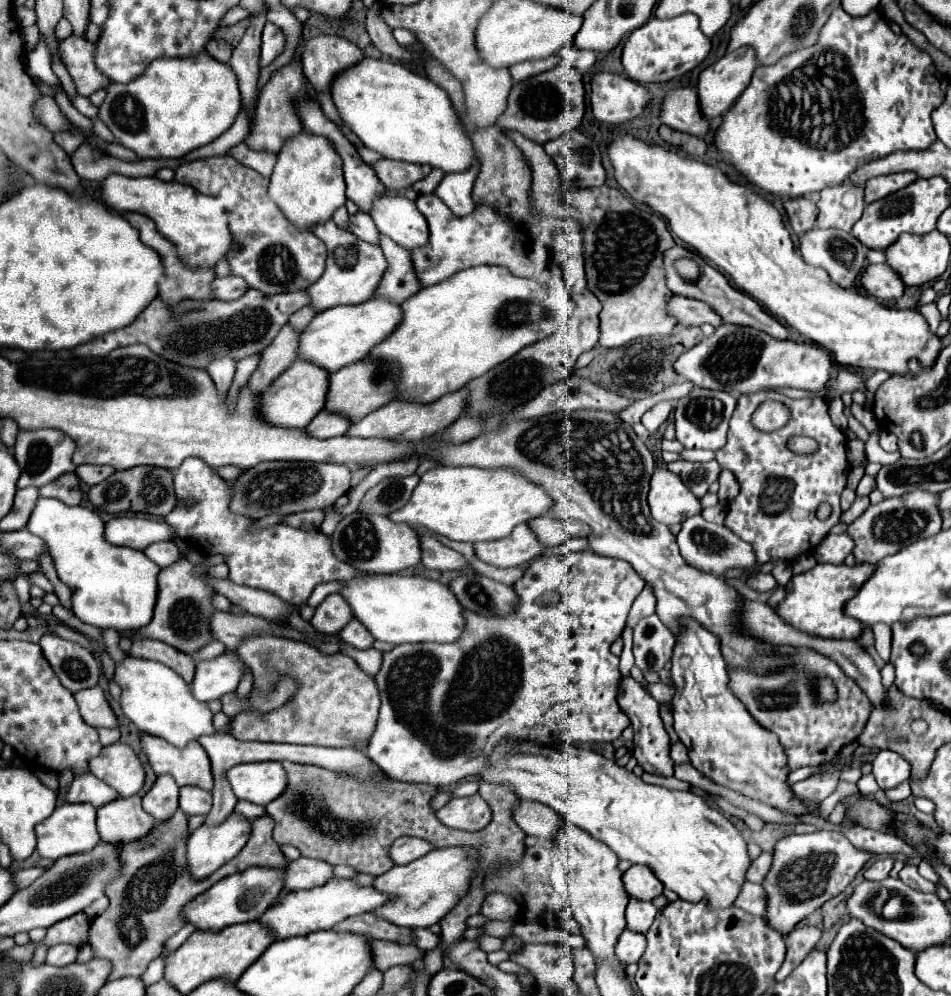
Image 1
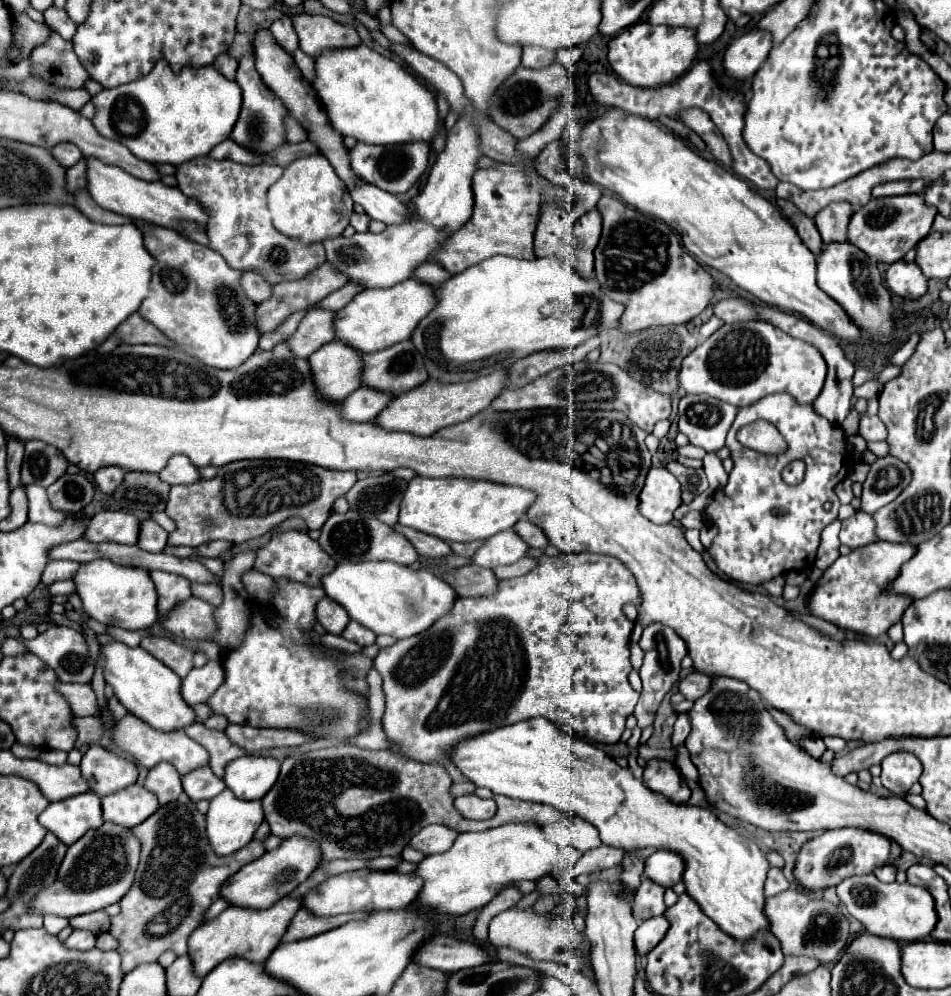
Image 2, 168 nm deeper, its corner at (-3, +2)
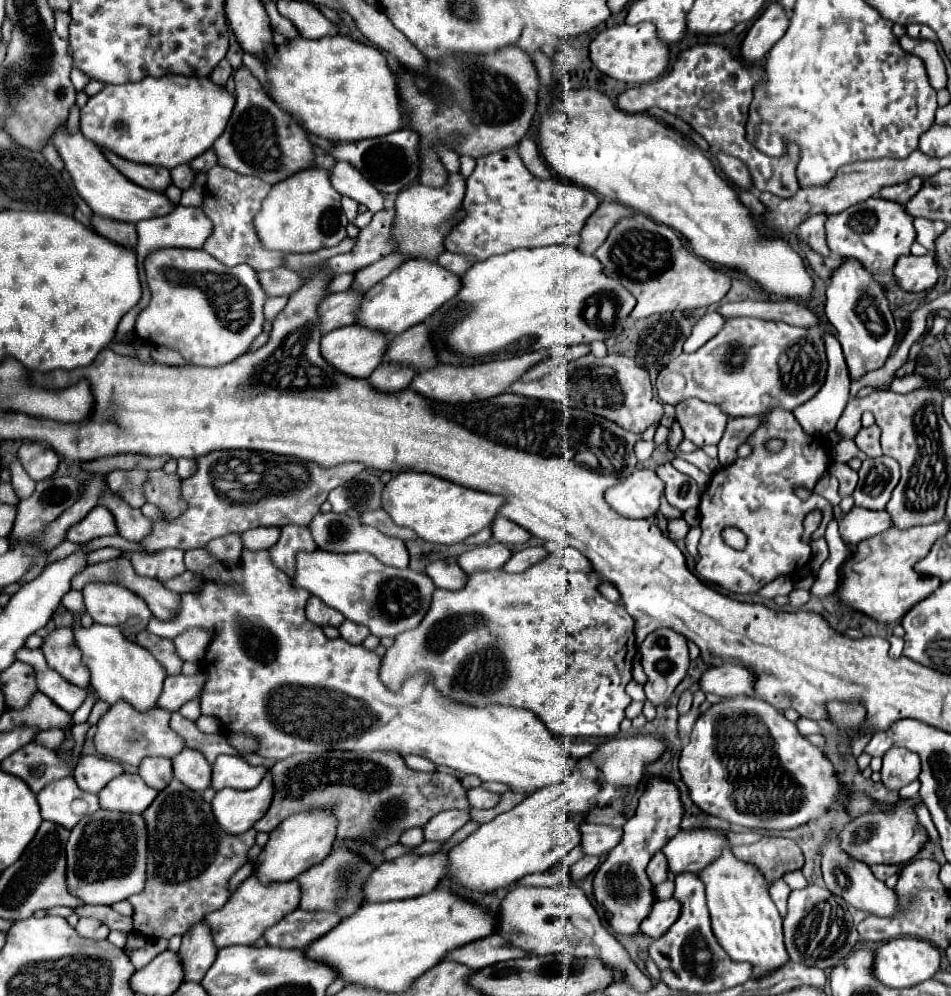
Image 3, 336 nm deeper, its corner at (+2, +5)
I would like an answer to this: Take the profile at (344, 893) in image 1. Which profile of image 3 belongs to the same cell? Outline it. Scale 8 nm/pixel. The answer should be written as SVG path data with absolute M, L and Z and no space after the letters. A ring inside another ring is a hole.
M433 853L433 855L403 855L393 861L379 865L373 875L365 883L365 897L367 901L391 901L391 899L409 899L419 897L433 891L441 879L447 875L447 853Z

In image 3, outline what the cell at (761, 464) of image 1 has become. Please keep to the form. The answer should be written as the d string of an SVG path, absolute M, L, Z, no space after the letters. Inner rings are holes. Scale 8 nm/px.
M775 409L775 411L769 411L765 417L767 417L767 427L761 427L761 431L755 431L755 435L751 435L751 439L749 439L753 453L747 459L737 459L735 463L725 467L721 471L721 475L723 475L721 485L719 487L707 487L707 491L701 495L701 505L699 505L701 541L699 541L699 561L697 561L695 569L709 583L713 583L721 589L733 591L733 593L757 593L761 587L765 587L773 579L777 579L781 575L791 575L797 569L801 569L803 565L807 565L807 561L811 559L811 543L819 537L823 537L825 527L833 517L831 505L823 497L813 493L815 483L827 471L829 461L831 461L825 441L821 437L805 435L805 431L799 427L793 413L789 413L789 411ZM771 439L781 439L783 449L781 451L769 451L767 443ZM797 487L805 487L807 491L811 491L807 501L801 501L795 495ZM815 509L819 509L823 515L821 525L817 527L817 531L809 539L803 539L803 519L807 513L811 513ZM725 527L737 527L739 531L743 531L747 535L745 551L731 549L723 541L721 531Z

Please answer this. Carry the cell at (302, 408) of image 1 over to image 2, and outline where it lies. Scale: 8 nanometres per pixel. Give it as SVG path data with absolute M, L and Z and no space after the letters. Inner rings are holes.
M328 342L320 350L316 350L308 362L312 370L312 382L316 384L316 394L320 398L326 398L332 402L342 402L348 394L360 388L360 358L362 354L356 354L354 350L348 350L346 346L340 346L340 342Z

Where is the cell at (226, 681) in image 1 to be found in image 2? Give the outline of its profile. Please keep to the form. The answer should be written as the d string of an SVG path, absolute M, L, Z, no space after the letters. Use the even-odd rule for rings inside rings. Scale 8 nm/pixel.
M208 662L202 668L194 668L182 680L182 696L190 706L206 702L224 684L224 678L226 670L222 662Z

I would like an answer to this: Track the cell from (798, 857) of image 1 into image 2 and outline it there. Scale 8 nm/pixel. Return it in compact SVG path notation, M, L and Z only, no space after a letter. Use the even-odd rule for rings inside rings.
M862 828L826 830L820 836L802 844L794 864L794 878L796 878L796 884L804 890L810 890L810 892L826 890L830 886L840 884L844 878L870 874L878 866L892 864L898 856L900 856L900 846L876 832L868 832Z

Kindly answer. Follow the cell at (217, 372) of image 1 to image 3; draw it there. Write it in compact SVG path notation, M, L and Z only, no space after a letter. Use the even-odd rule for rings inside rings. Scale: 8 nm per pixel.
M163 249L153 251L145 259L145 277L151 289L149 305L139 313L135 331L149 345L163 345L183 355L187 363L201 367L225 365L247 351L251 341L261 333L263 327L263 305L267 295L259 283L253 267L235 265L225 267L203 249Z

